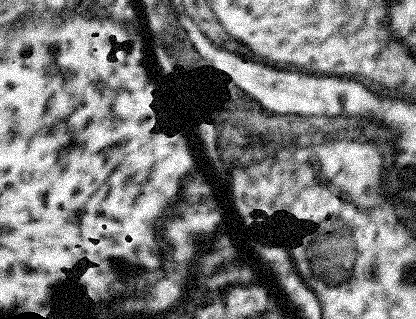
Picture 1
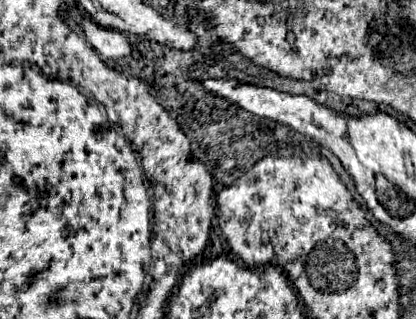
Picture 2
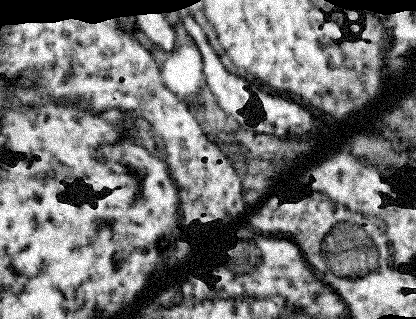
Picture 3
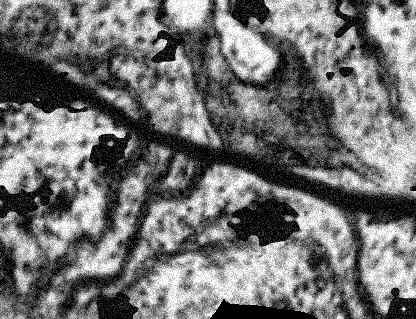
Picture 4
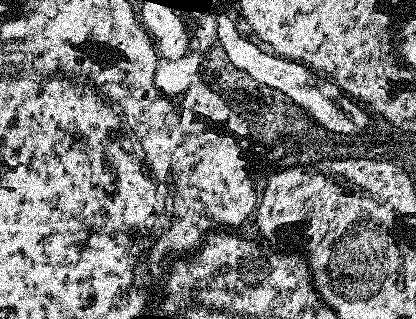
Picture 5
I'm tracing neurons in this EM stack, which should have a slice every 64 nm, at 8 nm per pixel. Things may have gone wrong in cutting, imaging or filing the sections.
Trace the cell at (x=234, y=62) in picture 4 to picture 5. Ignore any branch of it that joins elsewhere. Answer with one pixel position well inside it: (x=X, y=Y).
(x=323, y=103)

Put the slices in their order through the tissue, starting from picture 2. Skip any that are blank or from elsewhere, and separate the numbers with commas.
2, 1, 5, 3, 4

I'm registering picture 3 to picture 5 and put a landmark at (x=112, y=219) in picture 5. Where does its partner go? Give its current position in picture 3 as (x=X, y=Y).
(x=140, y=224)

